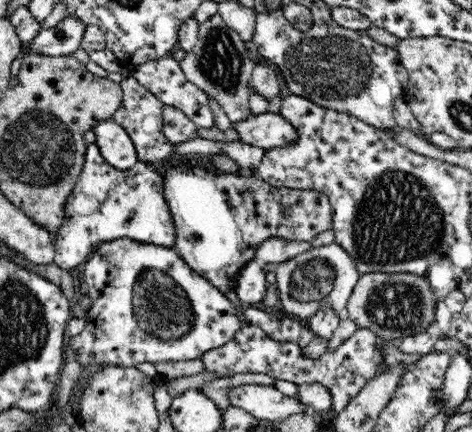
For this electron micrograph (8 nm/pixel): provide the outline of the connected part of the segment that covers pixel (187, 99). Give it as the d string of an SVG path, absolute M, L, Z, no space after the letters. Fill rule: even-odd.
M168 55L165 58L155 59L135 66L131 70L132 77L150 91L154 97L158 98L164 106L175 107L183 111L183 114L189 117L197 127L211 127L213 129L214 118L208 94L186 79L178 60Z

